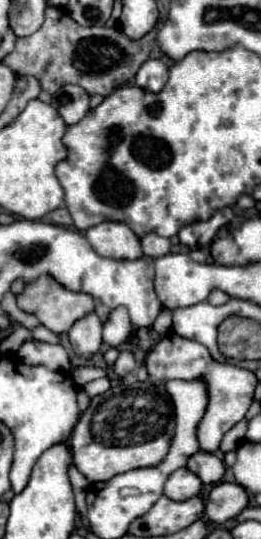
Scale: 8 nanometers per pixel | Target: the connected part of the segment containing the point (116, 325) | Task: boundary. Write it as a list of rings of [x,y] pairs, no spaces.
[[[114,308],[104,322],[104,342],[112,348],[118,348],[132,334],[132,322],[126,308]]]

